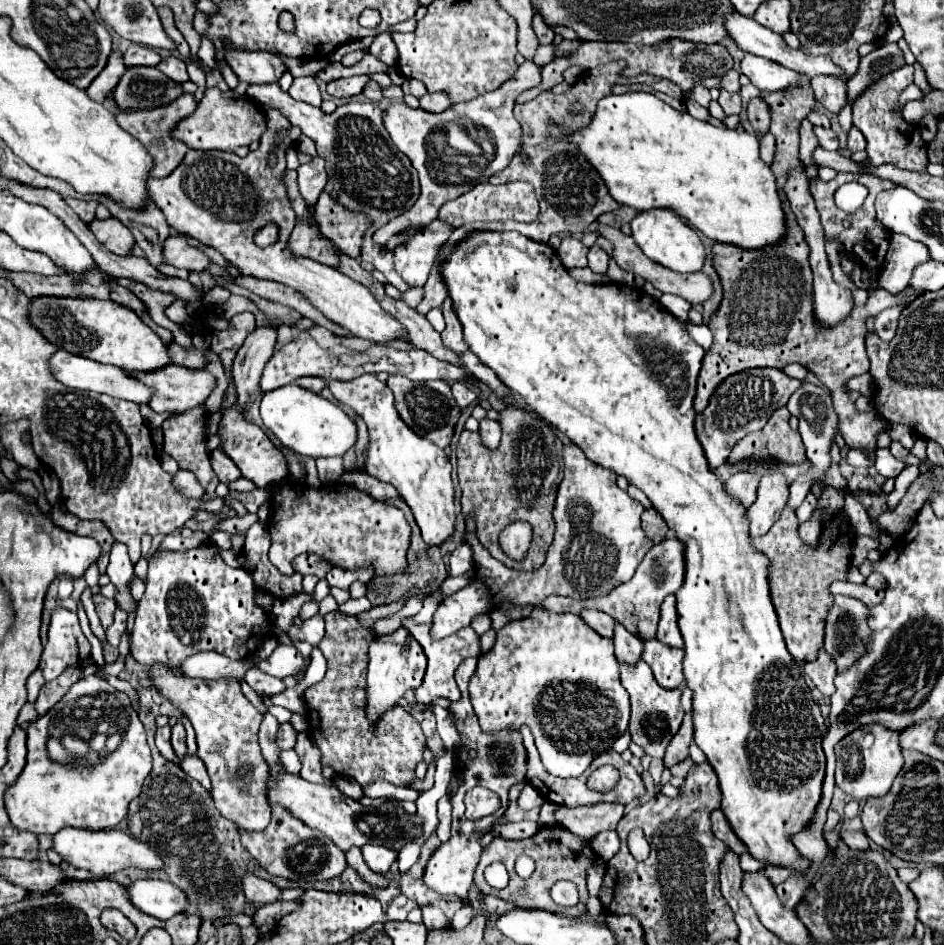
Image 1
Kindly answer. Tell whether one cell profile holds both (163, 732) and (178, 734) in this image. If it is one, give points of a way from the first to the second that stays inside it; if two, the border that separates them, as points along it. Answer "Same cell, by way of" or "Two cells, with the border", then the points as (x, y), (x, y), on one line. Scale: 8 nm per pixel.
Two cells, with the border (171, 728), (170, 741), (172, 747), (174, 748), (174, 751), (176, 752), (176, 755), (179, 758), (181, 758)

